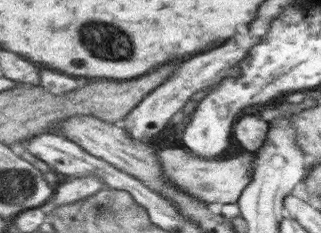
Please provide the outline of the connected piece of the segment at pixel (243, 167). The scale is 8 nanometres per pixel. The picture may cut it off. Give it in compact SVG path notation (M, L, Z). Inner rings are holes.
M167 148L157 151L165 176L171 184L175 184L177 188L187 191L194 197L199 197L207 203L238 203L245 188L253 181L254 171L256 167L256 154L254 152L237 154L231 158L215 158L209 160L197 156L197 154L187 153L182 148Z

